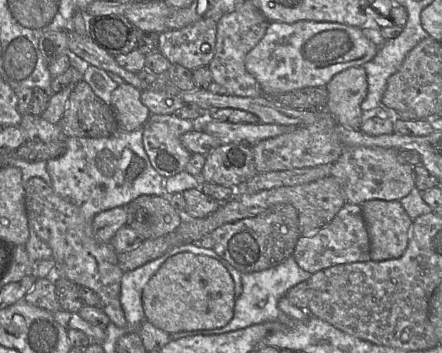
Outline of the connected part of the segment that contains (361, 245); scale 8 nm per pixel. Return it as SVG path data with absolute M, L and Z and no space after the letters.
M346 202L326 226L310 235L300 236L292 257L301 269L311 274L334 265L371 260L370 238L361 206Z

